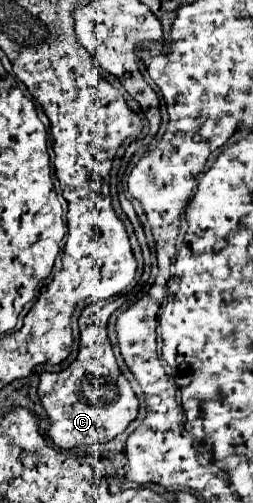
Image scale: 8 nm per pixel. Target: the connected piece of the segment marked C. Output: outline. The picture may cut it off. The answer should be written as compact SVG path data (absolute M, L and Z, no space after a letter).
M124 295L98 309L94 309L94 305L86 307L80 315L80 335L84 335L84 343L80 343L76 361L60 373L40 375L38 395L50 417L48 435L56 447L74 449L108 443L120 435L138 415L138 399L126 377L122 377L112 343L108 339L108 319L127 298L131 296Z

